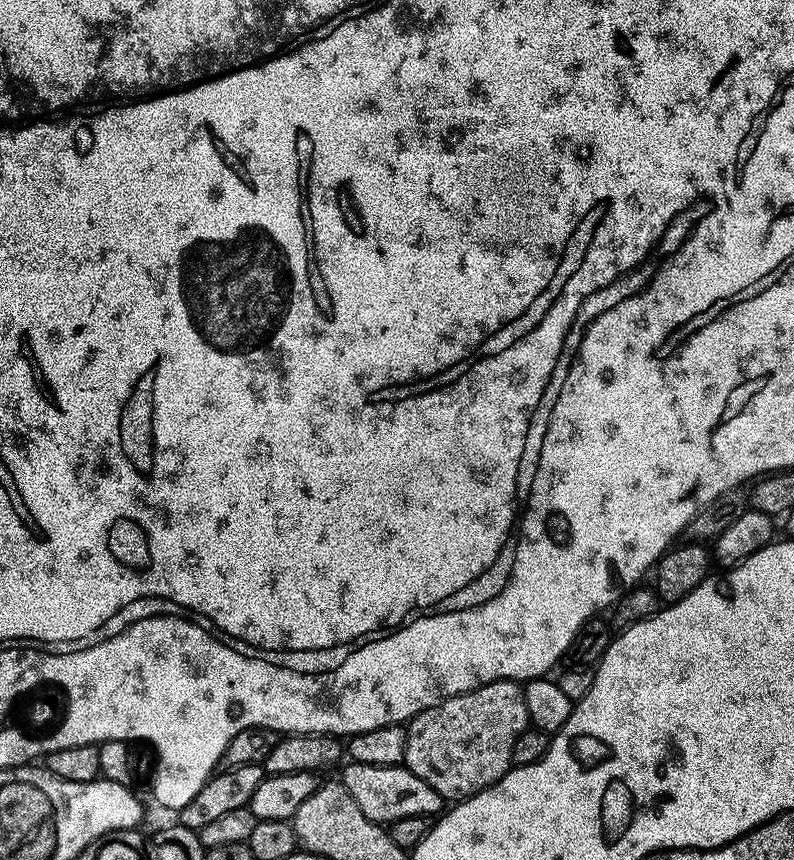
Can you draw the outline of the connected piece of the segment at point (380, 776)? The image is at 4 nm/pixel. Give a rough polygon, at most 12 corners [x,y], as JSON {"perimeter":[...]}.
{"perimeter":[[349,763],[340,777],[381,826],[439,815],[441,796],[401,766]]}

